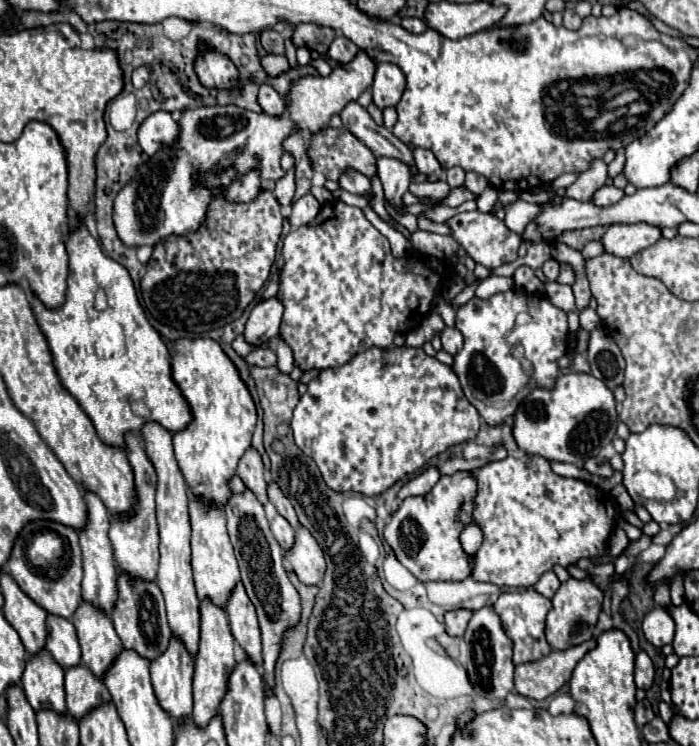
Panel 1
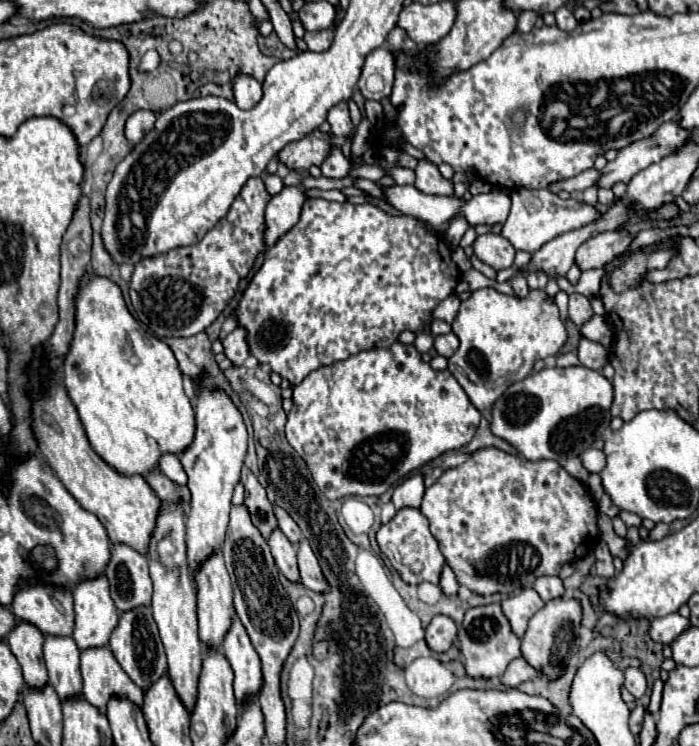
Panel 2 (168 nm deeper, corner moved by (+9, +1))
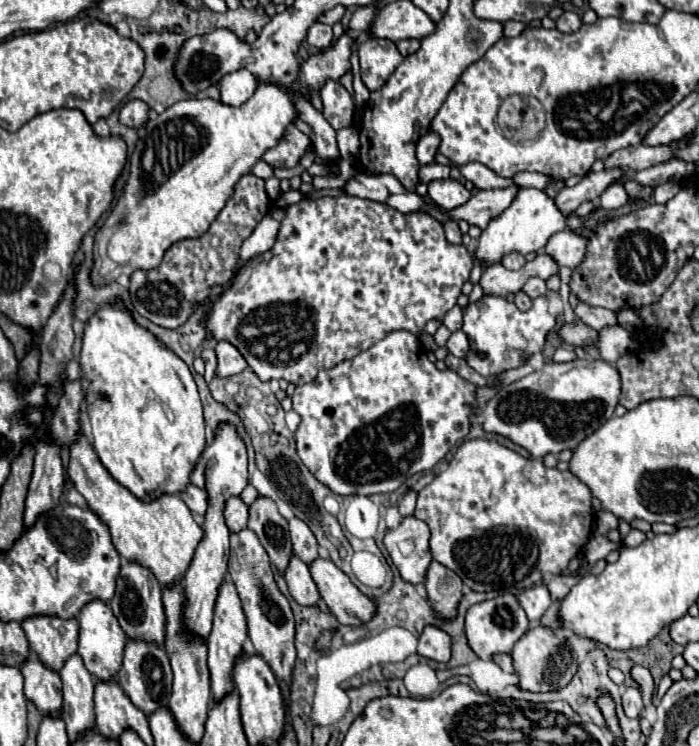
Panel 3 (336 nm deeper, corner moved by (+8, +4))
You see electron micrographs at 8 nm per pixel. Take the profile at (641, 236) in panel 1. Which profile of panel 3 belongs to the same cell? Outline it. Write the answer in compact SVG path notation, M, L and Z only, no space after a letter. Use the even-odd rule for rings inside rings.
M559 231L547 241L545 253L559 267L575 269L579 265L579 259L583 259L583 247L587 247L587 239L575 235L573 231Z

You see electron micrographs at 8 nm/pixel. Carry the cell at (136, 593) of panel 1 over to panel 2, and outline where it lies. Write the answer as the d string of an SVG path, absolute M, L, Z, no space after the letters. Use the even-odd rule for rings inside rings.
M138 606L134 610L122 612L120 622L118 622L118 626L114 628L114 632L110 636L108 646L110 646L112 654L118 658L120 666L130 676L130 680L136 686L140 686L142 690L146 690L146 686L150 686L150 682L156 682L166 672L164 646L160 642L158 628L156 628L156 622L152 618L152 610L148 606Z

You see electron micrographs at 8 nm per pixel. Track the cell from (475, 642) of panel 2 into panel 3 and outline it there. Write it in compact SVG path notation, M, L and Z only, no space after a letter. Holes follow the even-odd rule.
M503 593L499 597L475 603L473 607L469 607L467 617L465 617L465 633L467 633L469 645L485 661L489 661L497 653L511 653L511 647L527 631L529 631L529 621L513 593Z

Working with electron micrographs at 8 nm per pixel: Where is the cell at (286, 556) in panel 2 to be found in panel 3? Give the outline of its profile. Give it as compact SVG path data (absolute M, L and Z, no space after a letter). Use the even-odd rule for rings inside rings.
M297 555L291 557L291 563L285 571L285 581L291 597L299 605L319 605L321 595L317 591L317 585L309 573L309 567Z

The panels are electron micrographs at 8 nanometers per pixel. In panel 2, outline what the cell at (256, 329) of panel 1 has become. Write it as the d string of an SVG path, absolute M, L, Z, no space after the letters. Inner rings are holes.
M238 328L234 332L230 332L224 340L224 354L232 360L234 366L242 366L244 360L250 356L250 348L248 348L248 340L246 340L246 330Z

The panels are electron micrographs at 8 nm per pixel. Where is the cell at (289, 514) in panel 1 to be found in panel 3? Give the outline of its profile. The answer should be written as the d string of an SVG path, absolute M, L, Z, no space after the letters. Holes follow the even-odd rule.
M293 517L291 521L289 521L289 533L291 533L291 541L293 541L293 551L295 551L295 555L303 561L303 563L307 563L307 565L311 565L319 555L317 555L317 539L315 539L315 535L311 533L311 529L301 521L301 519L297 519L297 517Z

